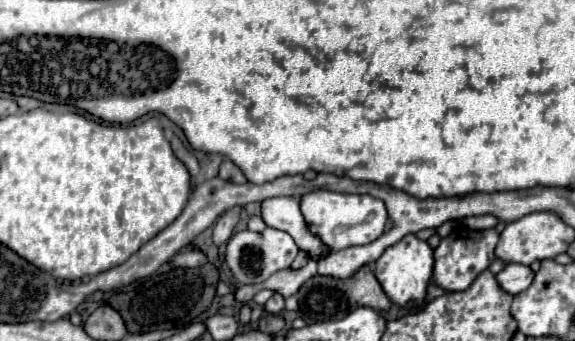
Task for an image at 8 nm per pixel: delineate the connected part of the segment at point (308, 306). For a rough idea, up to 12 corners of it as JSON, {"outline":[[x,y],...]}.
{"outline":[[374,272],[312,276],[298,290],[300,316],[328,322],[390,300]]}

